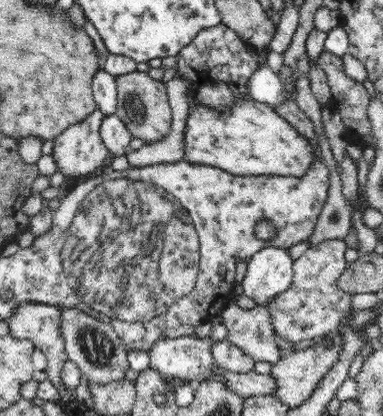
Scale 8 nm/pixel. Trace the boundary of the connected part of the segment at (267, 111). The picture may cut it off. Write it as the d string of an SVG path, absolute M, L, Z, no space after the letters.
M238 99L228 113L216 113L202 105L194 105L186 119L184 131L184 161L198 165L212 165L230 175L240 177L304 177L320 149L312 149L292 125L288 125L268 103L254 99Z

